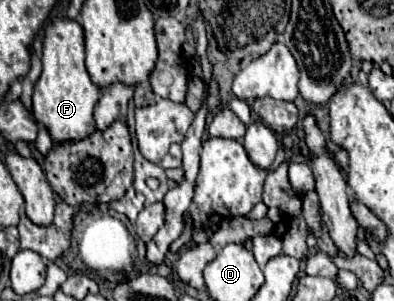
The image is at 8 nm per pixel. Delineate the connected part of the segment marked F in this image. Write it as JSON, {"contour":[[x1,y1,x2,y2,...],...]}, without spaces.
{"contour":[[54,18,52,24,46,28,44,44,42,44,42,66,44,66,42,74,40,74,38,82,34,84,34,98,32,98,34,118,38,118,38,122,48,128,54,142,66,142,66,140,90,136,96,130,96,122,94,122,92,112,94,112,94,104,96,104,96,96,98,96,100,88,92,84,92,80,86,72,86,64,84,64,84,30,76,20]]}

